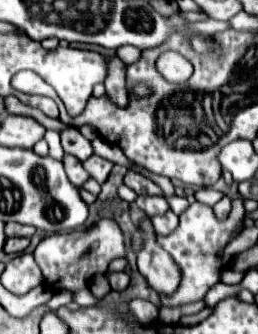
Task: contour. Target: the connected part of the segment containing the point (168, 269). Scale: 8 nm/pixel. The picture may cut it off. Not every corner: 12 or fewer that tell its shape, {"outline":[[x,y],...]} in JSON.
{"outline":[[140,220],[144,246],[137,268],[162,294],[178,288],[178,266],[156,242],[152,222]]}

